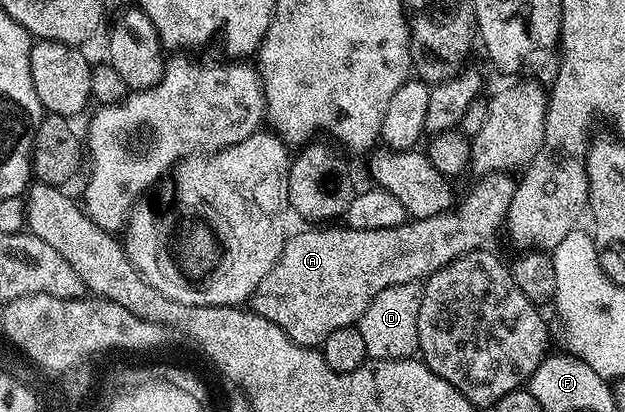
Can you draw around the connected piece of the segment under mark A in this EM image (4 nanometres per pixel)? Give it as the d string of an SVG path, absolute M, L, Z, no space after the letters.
M507 172L488 174L480 177L478 181L476 181L479 183L472 188L467 199L465 199L460 206L458 203L458 205L454 207L453 212L429 216L428 218L408 220L401 226L394 226L393 228L377 228L376 230L357 230L354 228L348 228L348 230L323 230L327 228L311 228L315 230L303 230L300 234L293 235L292 238L290 235L283 243L283 251L277 260L277 264L273 264L273 268L265 277L263 277L261 284L250 299L250 309L254 310L255 313L262 316L265 320L276 322L276 324L289 335L291 341L299 346L318 347L325 340L325 336L329 336L329 332L333 332L337 328L356 325L365 310L369 308L371 298L377 296L382 289L389 288L390 285L405 284L407 281L420 281L426 279L428 275L436 274L441 267L449 265L454 258L460 258L463 254L471 254L474 250L484 249L484 247L488 245L487 241L489 241L498 230L501 230L501 227L504 225L507 217L507 209L511 203L511 195L513 193L513 178L511 182L511 177L512 175Z

